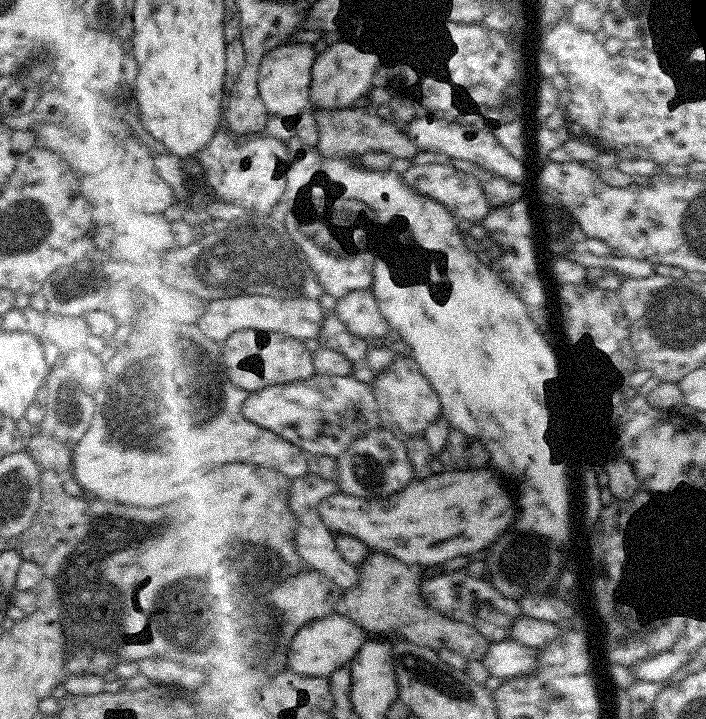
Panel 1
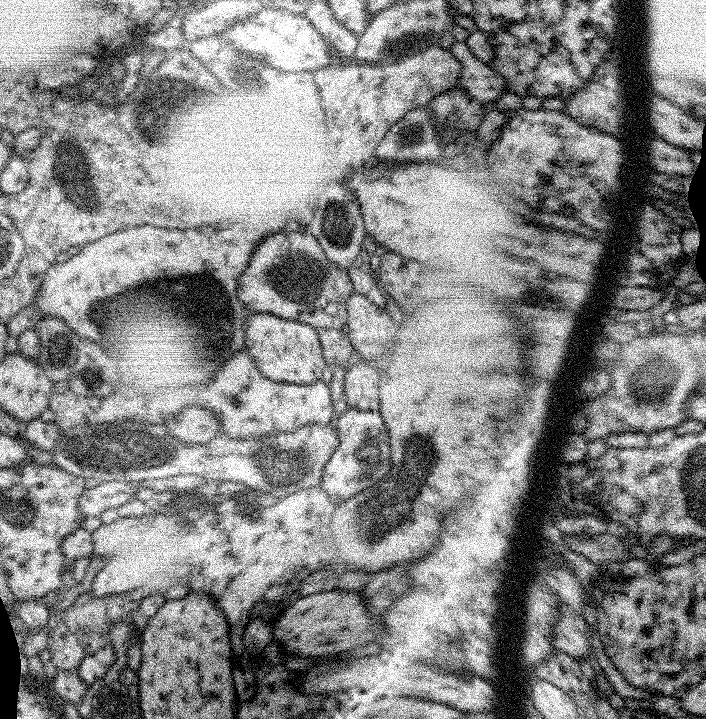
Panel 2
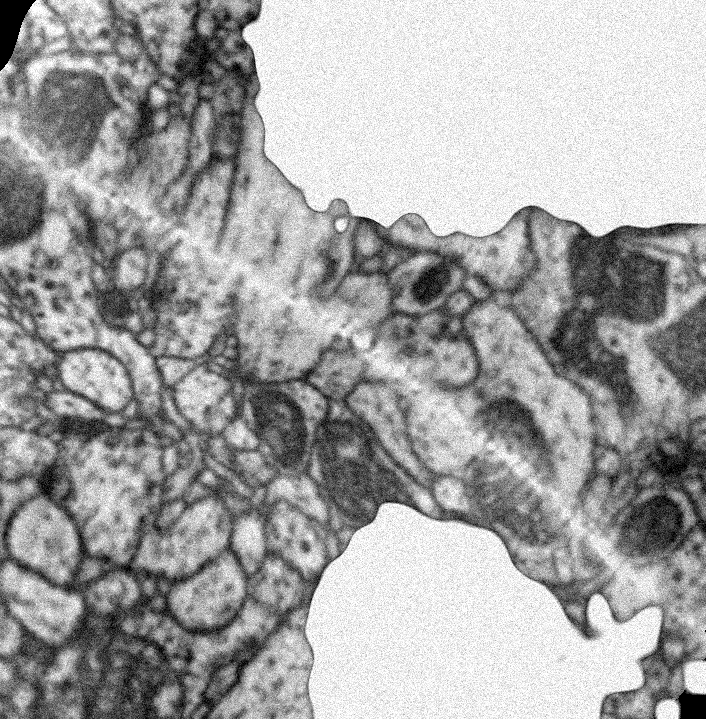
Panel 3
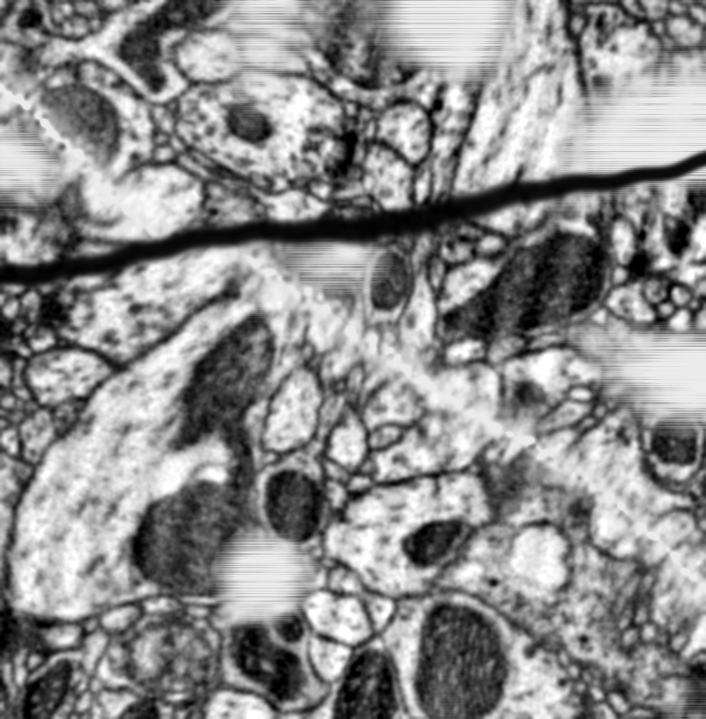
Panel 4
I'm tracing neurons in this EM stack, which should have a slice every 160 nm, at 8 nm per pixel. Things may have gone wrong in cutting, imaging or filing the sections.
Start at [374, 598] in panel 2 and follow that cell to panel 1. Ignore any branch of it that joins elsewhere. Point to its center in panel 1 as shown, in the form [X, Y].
[343, 132]

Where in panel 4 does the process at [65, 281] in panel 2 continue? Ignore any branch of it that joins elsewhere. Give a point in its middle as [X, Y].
[535, 382]

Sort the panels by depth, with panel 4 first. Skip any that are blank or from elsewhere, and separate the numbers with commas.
4, 3, 1, 2

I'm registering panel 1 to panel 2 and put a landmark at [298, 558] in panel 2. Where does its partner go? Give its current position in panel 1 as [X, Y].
[255, 153]

